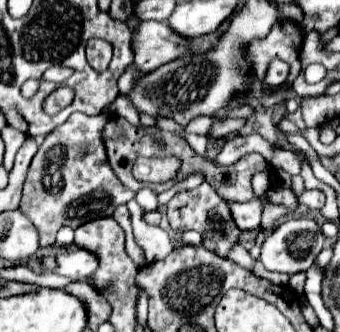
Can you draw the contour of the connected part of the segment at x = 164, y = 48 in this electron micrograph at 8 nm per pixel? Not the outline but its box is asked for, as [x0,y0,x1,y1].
[131,21,189,71]

